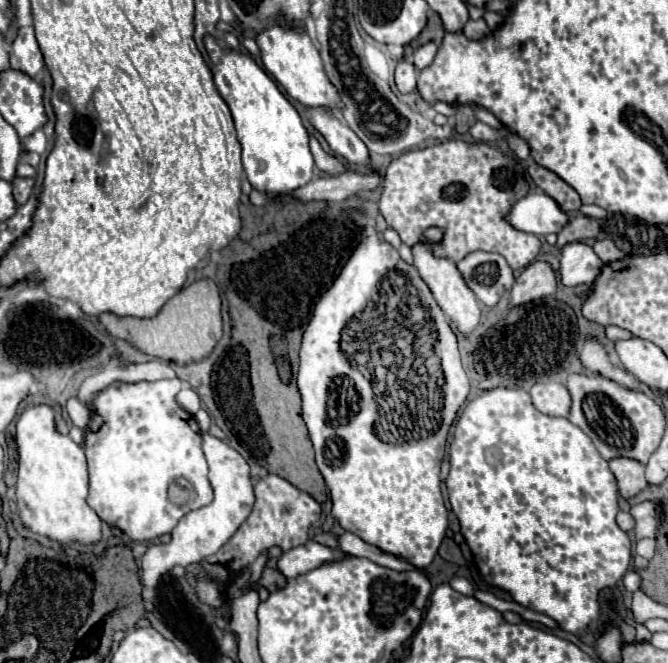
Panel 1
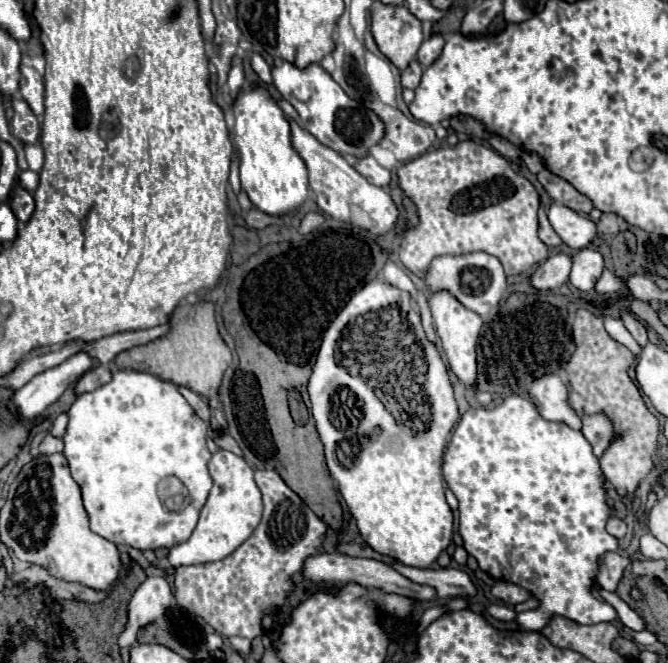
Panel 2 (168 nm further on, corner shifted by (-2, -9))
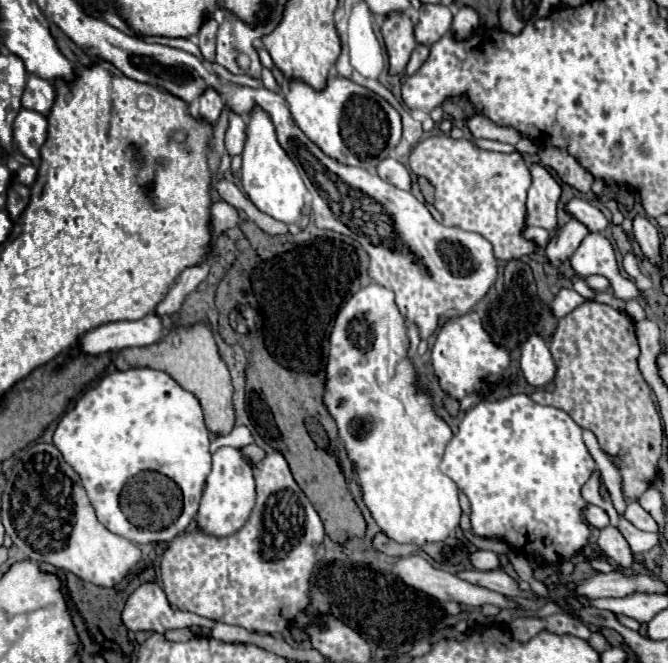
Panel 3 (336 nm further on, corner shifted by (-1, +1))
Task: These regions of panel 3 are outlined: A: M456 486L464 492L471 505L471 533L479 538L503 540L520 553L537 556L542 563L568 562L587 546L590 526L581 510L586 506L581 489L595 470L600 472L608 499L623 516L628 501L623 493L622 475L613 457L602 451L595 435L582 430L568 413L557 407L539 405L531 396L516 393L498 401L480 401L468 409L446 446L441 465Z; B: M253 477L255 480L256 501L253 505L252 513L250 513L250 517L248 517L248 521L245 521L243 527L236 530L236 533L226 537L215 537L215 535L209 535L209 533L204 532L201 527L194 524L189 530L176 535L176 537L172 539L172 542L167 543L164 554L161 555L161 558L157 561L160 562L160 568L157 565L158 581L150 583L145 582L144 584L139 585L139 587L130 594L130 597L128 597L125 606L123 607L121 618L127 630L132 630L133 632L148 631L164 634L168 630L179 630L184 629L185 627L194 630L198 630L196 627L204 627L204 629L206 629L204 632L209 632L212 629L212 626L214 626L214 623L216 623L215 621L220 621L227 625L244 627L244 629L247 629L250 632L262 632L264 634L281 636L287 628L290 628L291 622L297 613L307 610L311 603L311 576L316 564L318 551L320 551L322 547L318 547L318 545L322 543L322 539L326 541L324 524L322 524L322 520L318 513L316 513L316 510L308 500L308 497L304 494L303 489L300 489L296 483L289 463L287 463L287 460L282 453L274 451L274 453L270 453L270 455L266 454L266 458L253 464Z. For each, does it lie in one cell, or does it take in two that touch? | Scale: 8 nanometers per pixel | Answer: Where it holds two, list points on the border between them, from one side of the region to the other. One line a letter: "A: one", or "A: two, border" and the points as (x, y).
A: two, border (583, 430), (582, 440), (597, 469)
B: two, border (158, 580), (167, 600), (174, 607), (193, 612), (214, 621)

